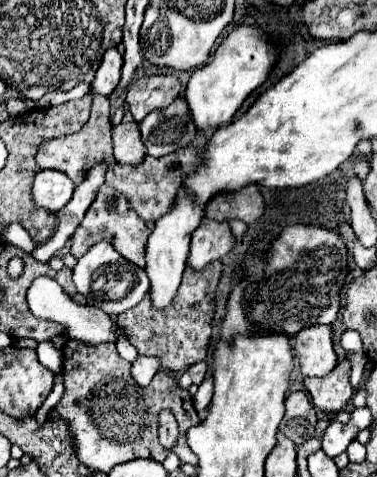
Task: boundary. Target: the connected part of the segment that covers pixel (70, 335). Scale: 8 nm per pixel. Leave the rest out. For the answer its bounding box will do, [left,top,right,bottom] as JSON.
[28,276,120,346]

